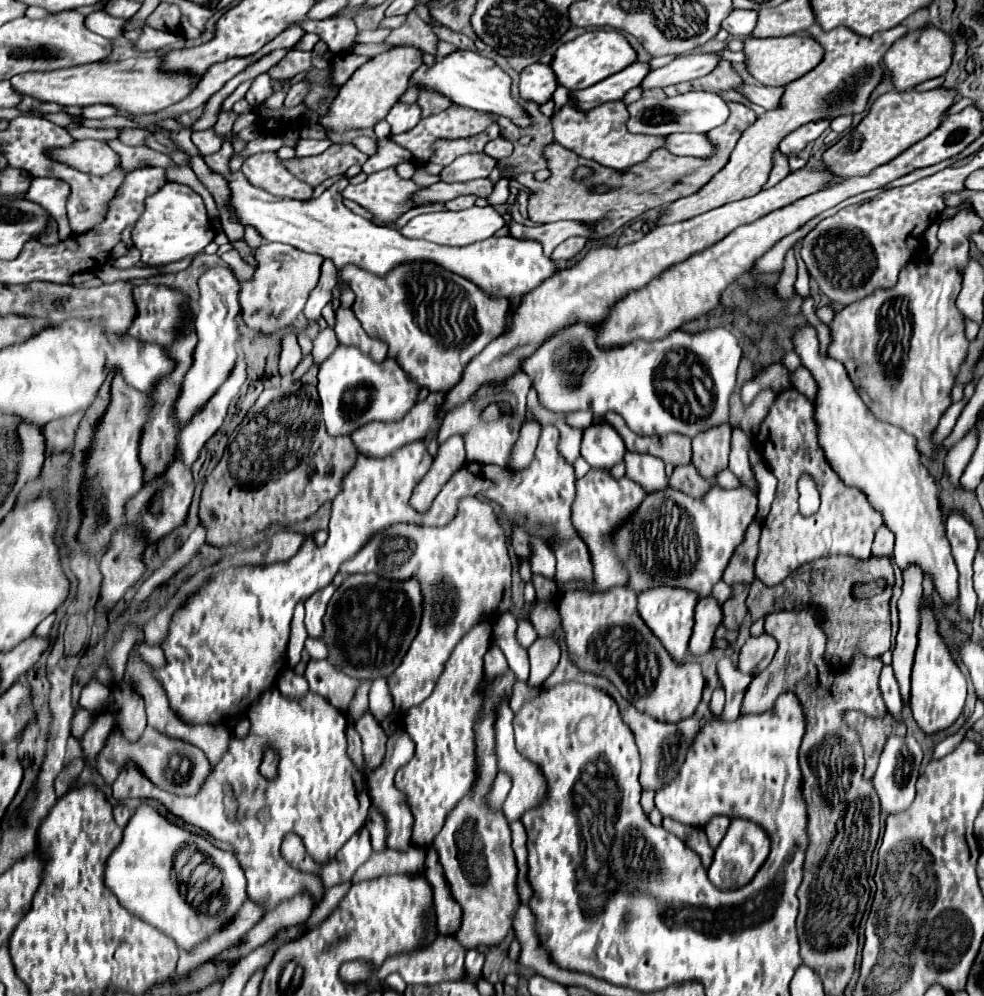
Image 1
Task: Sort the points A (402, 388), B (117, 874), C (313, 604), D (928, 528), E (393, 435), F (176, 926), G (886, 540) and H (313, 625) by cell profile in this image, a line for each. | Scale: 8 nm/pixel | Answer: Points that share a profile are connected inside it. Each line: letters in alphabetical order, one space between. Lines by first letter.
A
B F
C H
D
E
G

